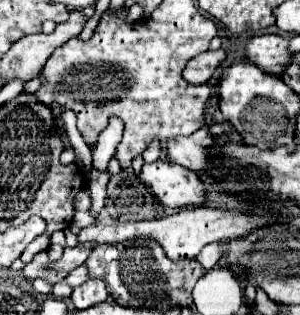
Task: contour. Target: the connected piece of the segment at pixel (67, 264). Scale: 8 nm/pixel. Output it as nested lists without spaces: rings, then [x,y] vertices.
[[[94,245],[66,247],[64,253],[62,253],[62,257],[60,257],[58,261],[50,261],[50,263],[48,263],[48,269],[50,269],[50,271],[64,271],[64,273],[68,273],[68,271],[80,267],[80,265],[86,261],[86,257],[88,257],[88,253],[90,253],[92,247],[94,247]]]

